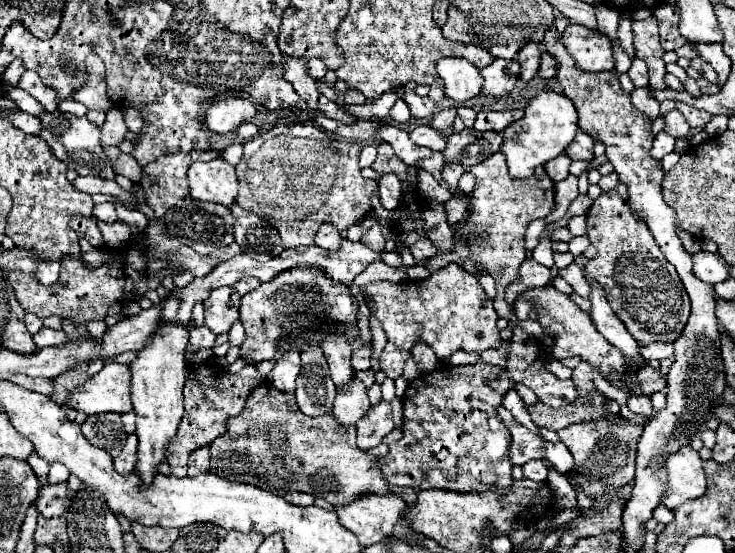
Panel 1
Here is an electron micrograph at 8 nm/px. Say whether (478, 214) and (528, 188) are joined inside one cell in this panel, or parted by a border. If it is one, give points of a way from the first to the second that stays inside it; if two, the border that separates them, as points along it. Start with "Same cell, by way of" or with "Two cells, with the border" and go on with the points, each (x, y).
Same cell, by way of (497, 200)

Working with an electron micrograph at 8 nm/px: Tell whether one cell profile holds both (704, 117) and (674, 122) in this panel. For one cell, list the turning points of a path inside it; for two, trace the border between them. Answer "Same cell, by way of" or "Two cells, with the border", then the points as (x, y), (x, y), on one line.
Two cells, with the border (676, 108), (685, 116), (687, 123), (689, 123), (689, 125), (692, 128)

